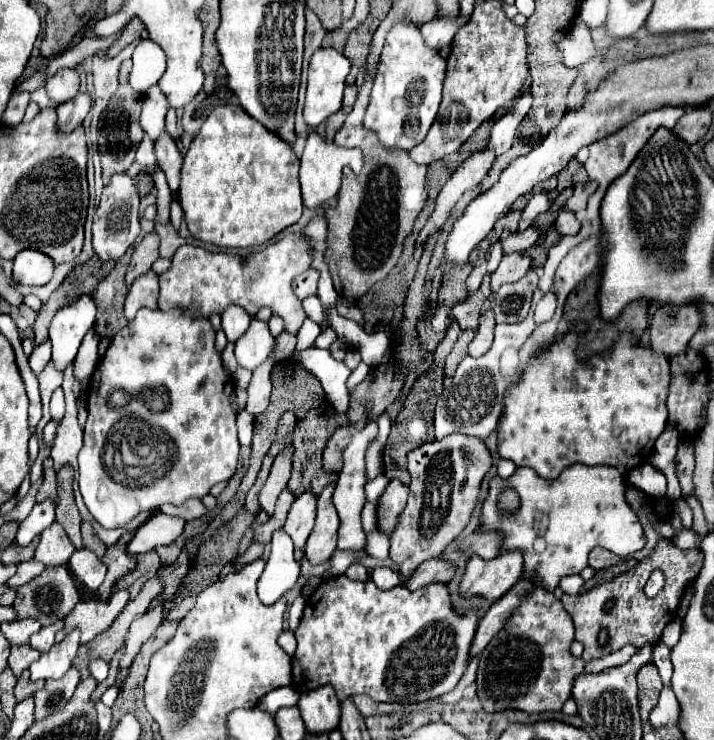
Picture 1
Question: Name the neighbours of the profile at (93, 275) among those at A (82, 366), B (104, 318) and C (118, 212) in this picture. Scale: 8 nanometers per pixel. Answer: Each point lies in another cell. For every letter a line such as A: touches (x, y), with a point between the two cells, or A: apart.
A: apart
B: touches (101, 279)
C: touches (105, 260)

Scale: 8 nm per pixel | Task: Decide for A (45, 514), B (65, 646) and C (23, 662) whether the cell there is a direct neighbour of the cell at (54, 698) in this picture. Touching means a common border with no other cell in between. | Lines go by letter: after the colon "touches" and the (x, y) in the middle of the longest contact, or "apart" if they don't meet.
A: apart
B: touches (61, 677)
C: apart

